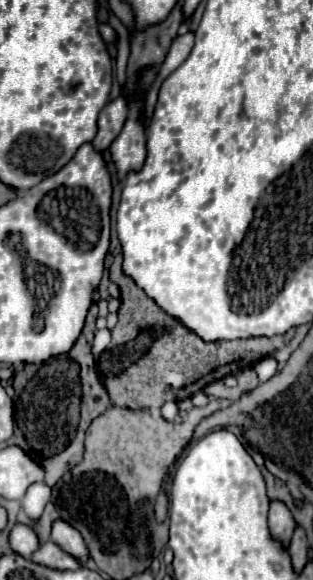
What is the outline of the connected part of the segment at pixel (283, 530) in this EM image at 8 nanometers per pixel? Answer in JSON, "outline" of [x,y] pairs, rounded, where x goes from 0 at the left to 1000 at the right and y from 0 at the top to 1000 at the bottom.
{"outline":[[[872,864],[859,874],[859,919],[879,933],[891,933],[904,943],[923,943],[936,916],[942,916],[942,895],[930,888],[930,881],[891,867]]]}

